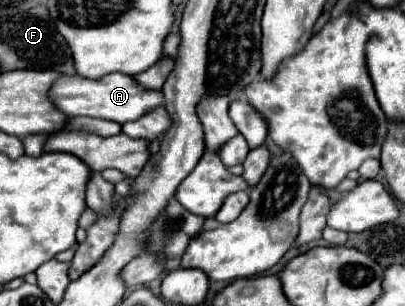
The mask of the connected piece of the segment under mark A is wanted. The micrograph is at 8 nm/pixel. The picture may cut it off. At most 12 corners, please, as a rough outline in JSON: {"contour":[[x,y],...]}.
{"contour":[[65,75],[51,89],[69,117],[135,121],[163,91],[135,77]]}

